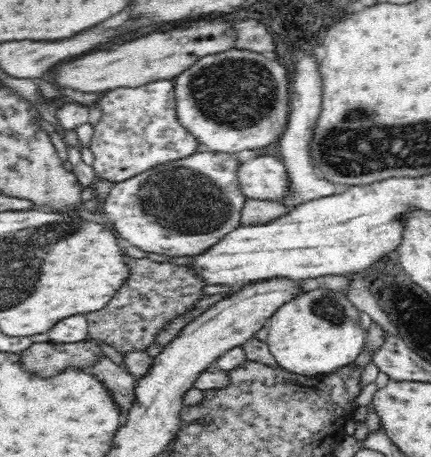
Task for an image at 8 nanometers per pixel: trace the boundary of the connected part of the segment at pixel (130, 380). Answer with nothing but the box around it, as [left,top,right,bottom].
[90,358,136,425]

